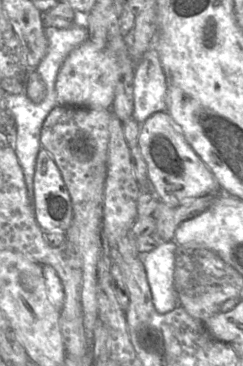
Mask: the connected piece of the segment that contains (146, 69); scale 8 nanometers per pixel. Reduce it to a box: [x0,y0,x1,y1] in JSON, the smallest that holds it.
[132,49,167,124]

